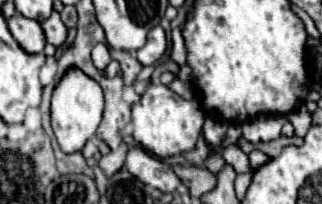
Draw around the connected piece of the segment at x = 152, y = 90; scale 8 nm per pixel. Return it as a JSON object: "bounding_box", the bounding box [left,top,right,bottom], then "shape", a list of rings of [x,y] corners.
{"bounding_box":[133,83,203,159],"shape":[[[157,83],[149,85],[143,97],[133,105],[133,139],[153,155],[167,159],[195,149],[195,143],[203,125],[203,109],[197,99],[183,99],[173,93],[167,85]]]}

